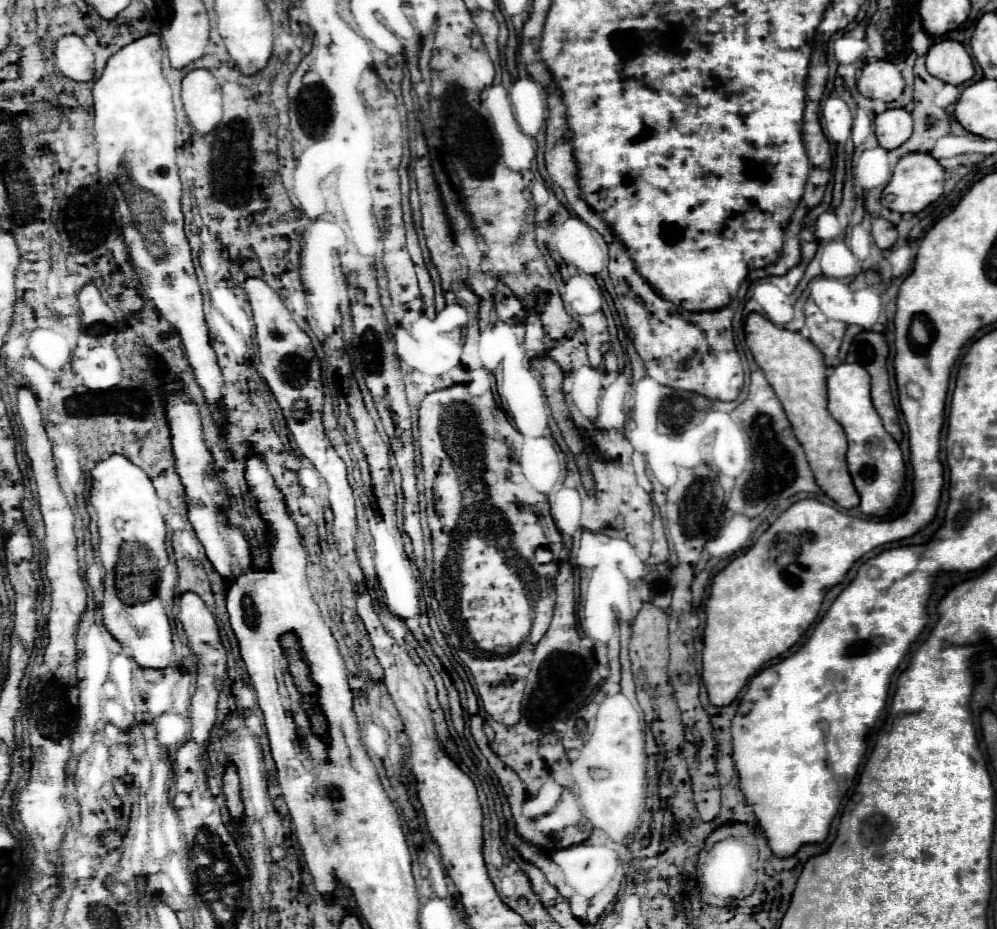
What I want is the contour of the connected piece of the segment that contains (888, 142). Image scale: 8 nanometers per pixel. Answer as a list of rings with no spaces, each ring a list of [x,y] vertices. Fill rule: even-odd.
[[[887,109],[875,117],[875,133],[879,145],[885,149],[897,149],[913,131],[911,113],[905,109]]]

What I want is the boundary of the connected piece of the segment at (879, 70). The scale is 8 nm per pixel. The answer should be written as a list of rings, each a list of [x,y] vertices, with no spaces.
[[[881,59],[881,61],[867,63],[861,69],[857,87],[865,97],[891,103],[903,93],[905,79],[903,79],[901,71],[891,61]]]

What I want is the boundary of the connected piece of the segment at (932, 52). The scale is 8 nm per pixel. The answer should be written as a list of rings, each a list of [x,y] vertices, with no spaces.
[[[945,39],[927,51],[927,71],[951,85],[963,85],[973,77],[973,61],[965,47]]]

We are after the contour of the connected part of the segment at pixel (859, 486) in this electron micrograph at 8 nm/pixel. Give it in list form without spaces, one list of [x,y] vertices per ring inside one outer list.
[[[841,363],[833,367],[827,377],[827,409],[841,423],[847,435],[847,467],[861,499],[859,509],[865,515],[885,515],[893,509],[895,499],[903,489],[905,465],[897,441],[883,429],[883,423],[875,413],[869,383],[871,377],[859,363]]]

